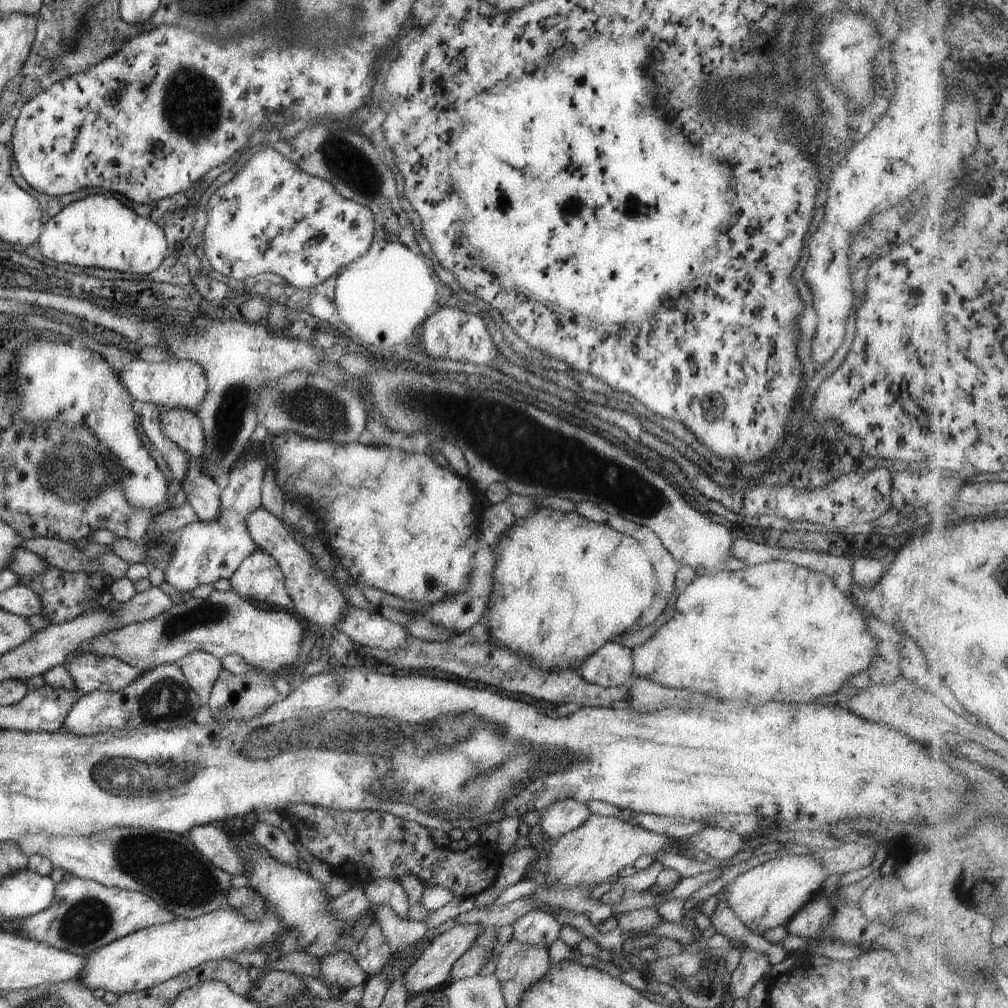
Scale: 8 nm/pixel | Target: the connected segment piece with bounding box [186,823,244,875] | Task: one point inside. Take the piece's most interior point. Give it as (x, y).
(209, 841)

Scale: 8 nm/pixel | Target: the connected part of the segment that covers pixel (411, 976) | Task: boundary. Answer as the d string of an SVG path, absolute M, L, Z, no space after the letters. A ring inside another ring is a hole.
M454 924L450 930L435 935L425 950L404 970L402 983L409 996L425 991L430 991L446 983L446 976L451 965L465 952L474 942L475 937L484 928L477 924Z

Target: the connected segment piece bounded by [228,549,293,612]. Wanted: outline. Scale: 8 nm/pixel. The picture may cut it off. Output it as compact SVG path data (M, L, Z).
M262 549L244 558L228 579L231 589L247 600L267 602L293 612L292 598L285 590L283 573L277 561Z

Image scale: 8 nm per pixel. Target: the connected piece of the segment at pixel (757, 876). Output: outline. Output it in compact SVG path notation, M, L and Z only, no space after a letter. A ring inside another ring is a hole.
M785 854L748 869L728 881L721 889L727 889L724 897L728 907L738 919L752 932L763 934L769 928L785 926L788 920L814 896L821 892L821 884L828 872L811 855Z

